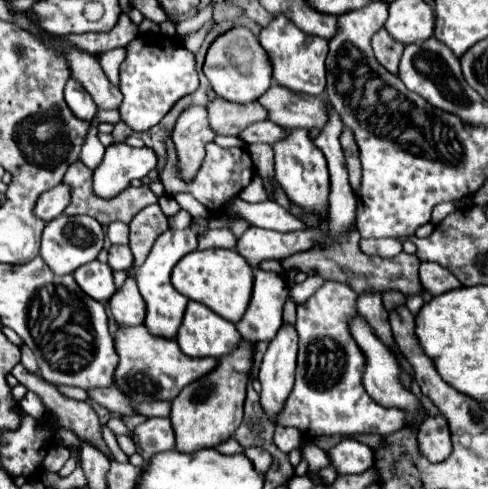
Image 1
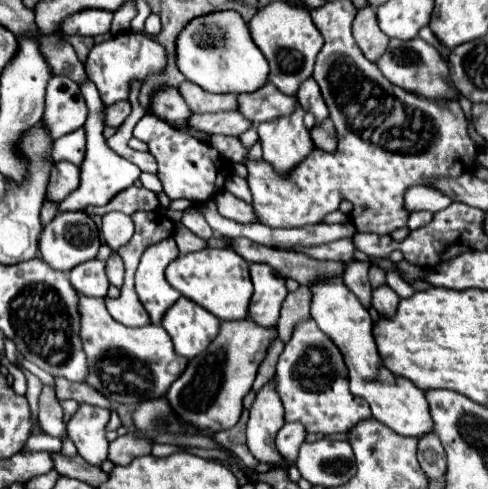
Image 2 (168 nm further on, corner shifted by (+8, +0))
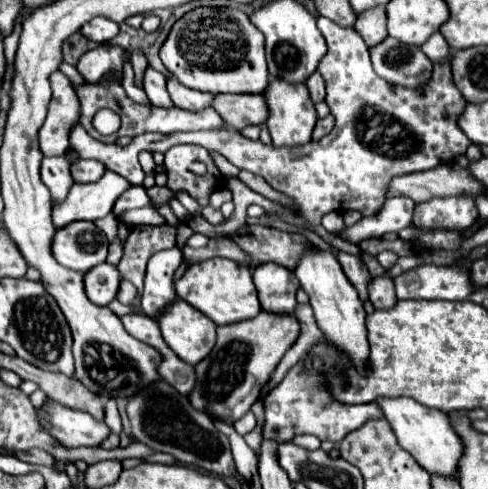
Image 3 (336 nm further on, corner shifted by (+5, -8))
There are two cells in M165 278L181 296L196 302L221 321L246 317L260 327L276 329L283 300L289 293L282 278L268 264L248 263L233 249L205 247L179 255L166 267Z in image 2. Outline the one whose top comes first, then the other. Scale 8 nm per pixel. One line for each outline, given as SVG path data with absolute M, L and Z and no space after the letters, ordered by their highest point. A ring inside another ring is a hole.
M205 247L179 255L166 267L165 278L181 296L196 302L221 321L242 320L247 317L253 293L249 263L233 249Z
M249 263L253 293L247 318L260 327L276 329L283 300L289 293L282 278L268 264Z

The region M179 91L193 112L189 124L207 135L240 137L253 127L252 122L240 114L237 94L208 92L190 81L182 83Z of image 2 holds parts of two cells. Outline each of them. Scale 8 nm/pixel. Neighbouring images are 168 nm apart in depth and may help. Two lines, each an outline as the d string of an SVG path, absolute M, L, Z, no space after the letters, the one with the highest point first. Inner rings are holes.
M185 81L179 88L185 104L193 113L239 111L237 94L217 94L203 90L197 84Z
M240 111L193 113L189 117L189 124L207 135L234 137L240 137L246 129L253 127L252 122L244 119Z

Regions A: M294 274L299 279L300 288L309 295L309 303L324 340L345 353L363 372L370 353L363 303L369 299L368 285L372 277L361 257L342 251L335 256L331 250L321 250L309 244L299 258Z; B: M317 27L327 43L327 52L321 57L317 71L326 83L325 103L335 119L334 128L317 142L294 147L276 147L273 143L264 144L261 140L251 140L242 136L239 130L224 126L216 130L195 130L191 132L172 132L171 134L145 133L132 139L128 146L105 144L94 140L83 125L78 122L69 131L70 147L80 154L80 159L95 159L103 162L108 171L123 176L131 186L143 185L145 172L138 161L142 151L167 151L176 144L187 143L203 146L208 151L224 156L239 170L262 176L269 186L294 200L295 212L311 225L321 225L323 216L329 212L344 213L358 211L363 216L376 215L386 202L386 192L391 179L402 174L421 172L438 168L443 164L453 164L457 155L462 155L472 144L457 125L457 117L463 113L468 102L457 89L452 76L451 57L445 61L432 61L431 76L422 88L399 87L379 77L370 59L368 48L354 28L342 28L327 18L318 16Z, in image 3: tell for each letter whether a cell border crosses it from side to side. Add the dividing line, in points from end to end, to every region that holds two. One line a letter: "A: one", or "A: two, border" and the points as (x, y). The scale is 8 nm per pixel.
A: two, border (337, 256), (336, 259), (344, 275), (363, 302)
B: one

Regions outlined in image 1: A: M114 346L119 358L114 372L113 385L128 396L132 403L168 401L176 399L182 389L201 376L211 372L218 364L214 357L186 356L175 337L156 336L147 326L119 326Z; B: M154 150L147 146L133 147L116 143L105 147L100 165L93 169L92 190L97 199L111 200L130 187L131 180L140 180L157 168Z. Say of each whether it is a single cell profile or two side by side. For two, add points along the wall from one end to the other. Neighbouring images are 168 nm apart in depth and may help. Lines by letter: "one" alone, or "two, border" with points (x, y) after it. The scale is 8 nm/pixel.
A: one
B: one

